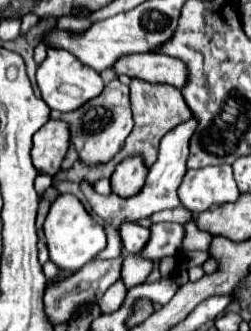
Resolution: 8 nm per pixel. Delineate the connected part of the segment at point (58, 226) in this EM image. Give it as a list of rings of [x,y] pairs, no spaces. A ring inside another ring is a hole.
[[[63,193],[53,201],[49,215],[45,219],[45,241],[51,261],[59,269],[75,273],[105,249],[105,229],[85,211],[85,207],[75,195]]]

